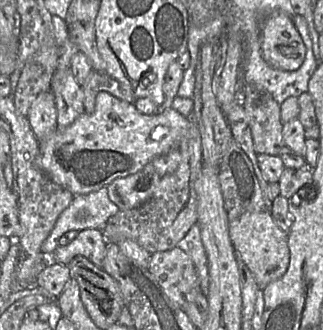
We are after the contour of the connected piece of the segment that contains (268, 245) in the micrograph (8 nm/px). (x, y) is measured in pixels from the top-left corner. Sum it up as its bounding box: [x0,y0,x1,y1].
[229,210,290,289]

